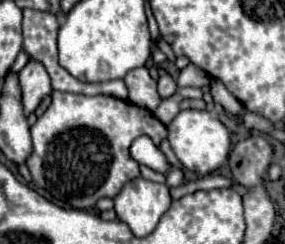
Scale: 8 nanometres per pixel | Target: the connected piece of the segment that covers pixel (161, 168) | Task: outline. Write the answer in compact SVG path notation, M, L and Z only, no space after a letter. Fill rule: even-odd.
M139 136L139 138L135 138L135 140L131 142L129 152L131 152L131 158L133 158L137 164L147 166L147 168L151 168L151 170L155 170L155 172L159 172L159 174L163 174L163 176L167 176L167 172L171 172L171 168L173 168L173 166L167 162L167 158L165 158L165 154L161 152L161 148L159 148L149 136Z

